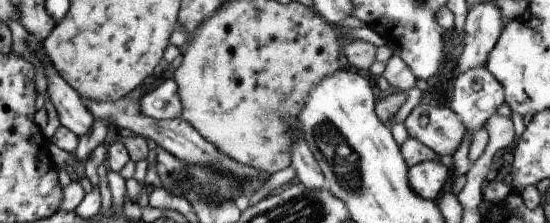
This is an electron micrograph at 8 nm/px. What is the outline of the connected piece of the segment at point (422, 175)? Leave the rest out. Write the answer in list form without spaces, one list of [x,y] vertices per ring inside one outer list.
[[[423,161],[409,165],[407,178],[412,191],[427,200],[436,201],[449,175],[448,168],[439,161]]]

